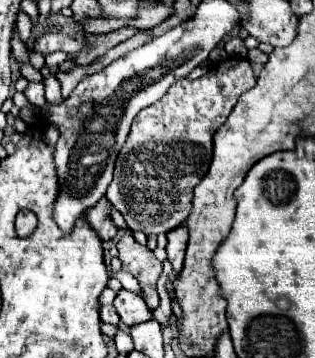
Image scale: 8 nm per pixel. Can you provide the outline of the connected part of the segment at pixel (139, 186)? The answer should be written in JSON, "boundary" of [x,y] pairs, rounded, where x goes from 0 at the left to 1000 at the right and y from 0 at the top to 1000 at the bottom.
{"boundary":[[[727,159],[714,170],[679,179],[657,209],[606,226],[568,221],[537,243],[537,254],[479,299],[454,304],[435,332],[422,332],[422,355],[397,411],[384,411],[384,433],[365,455],[359,511],[346,517],[340,556],[346,567],[390,601],[397,623],[416,645],[454,645],[460,656],[505,656],[537,651],[543,640],[568,634],[600,606],[600,578],[613,556],[613,522],[651,494],[663,472],[670,433],[676,433],[676,377],[683,366],[721,338],[727,316],[740,310],[752,277],[810,237],[810,209],[784,165]]]}

